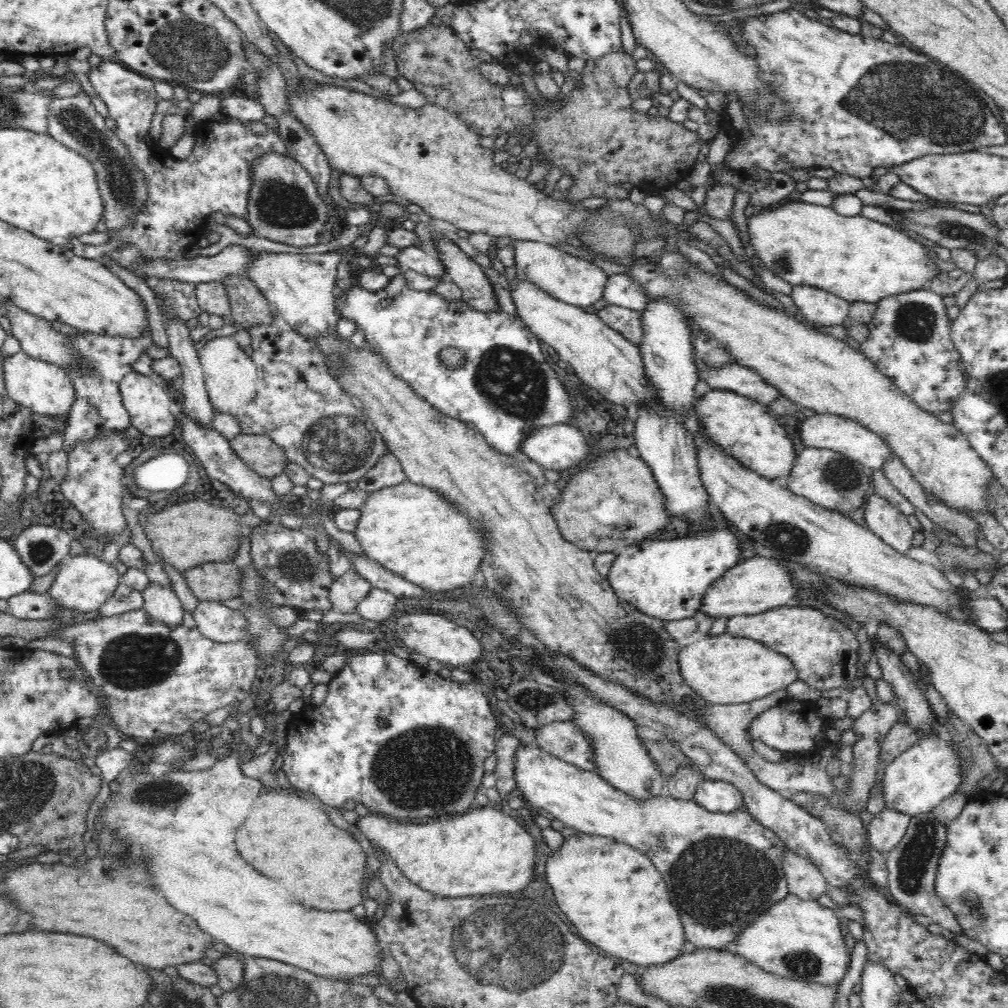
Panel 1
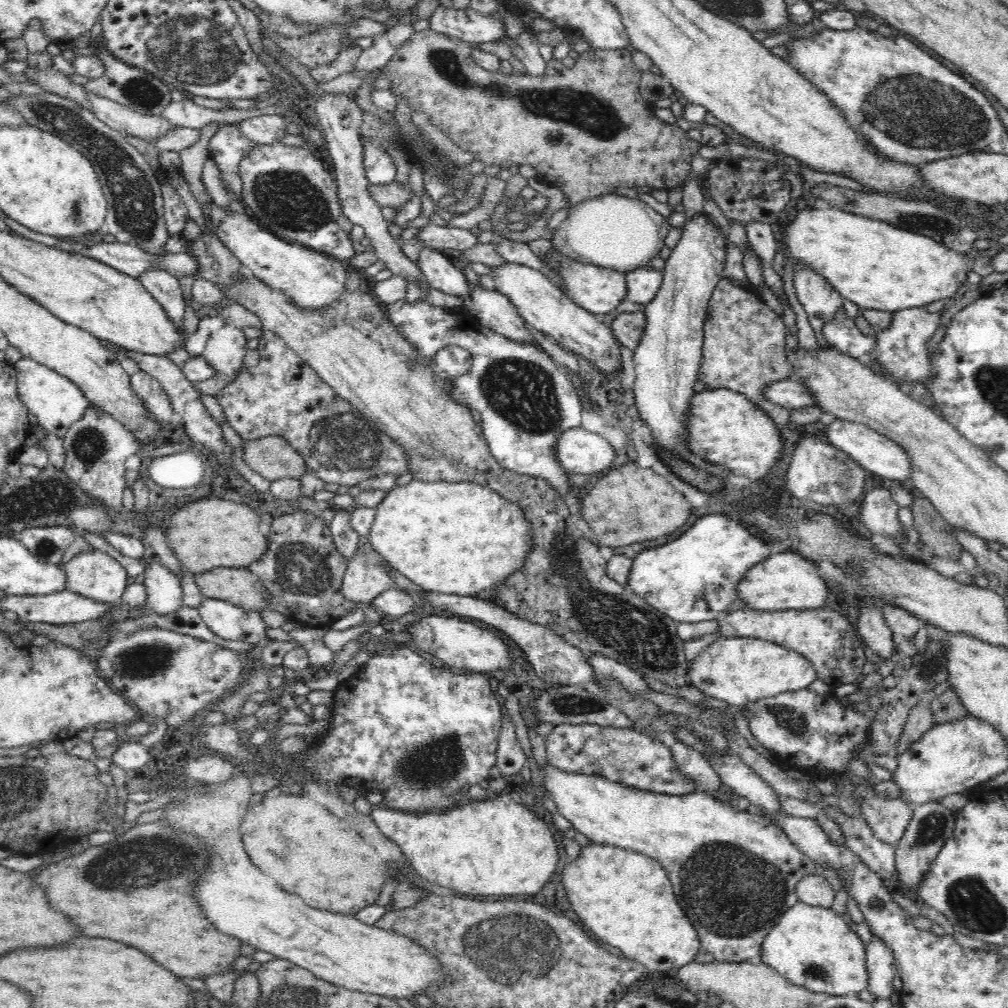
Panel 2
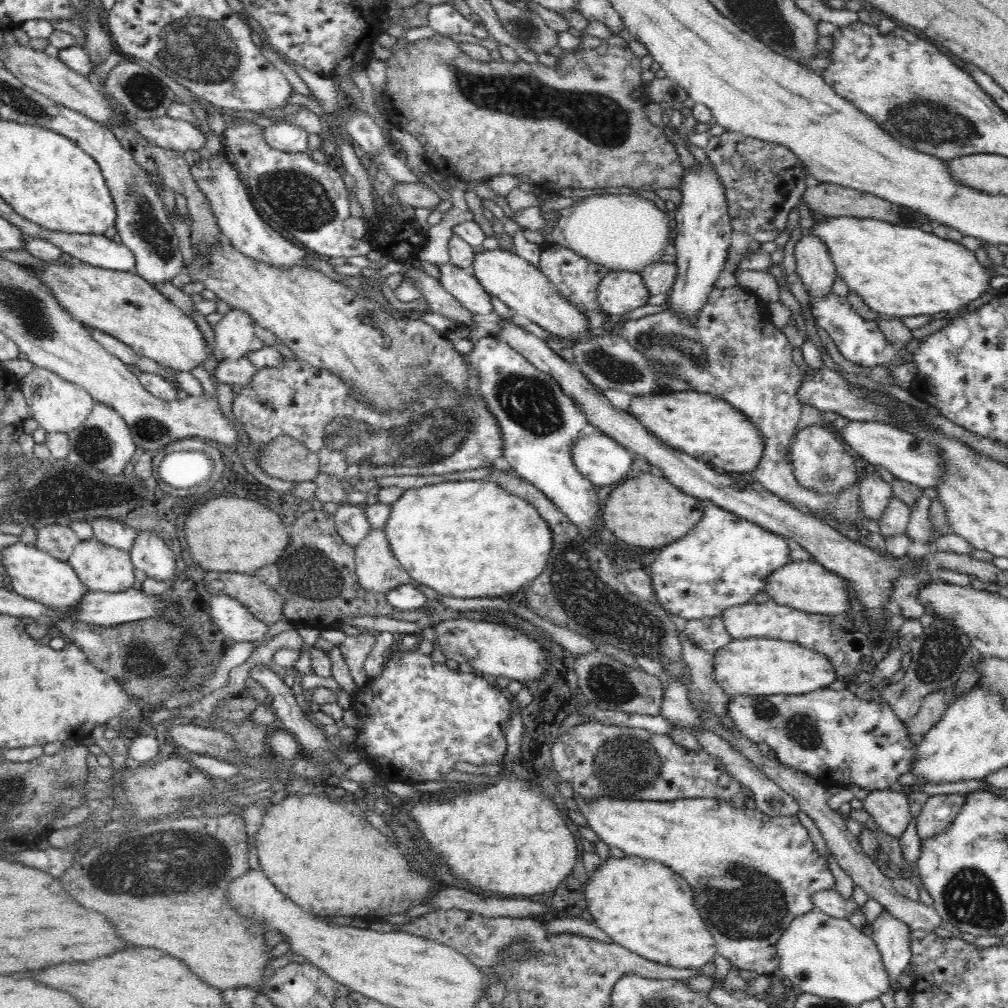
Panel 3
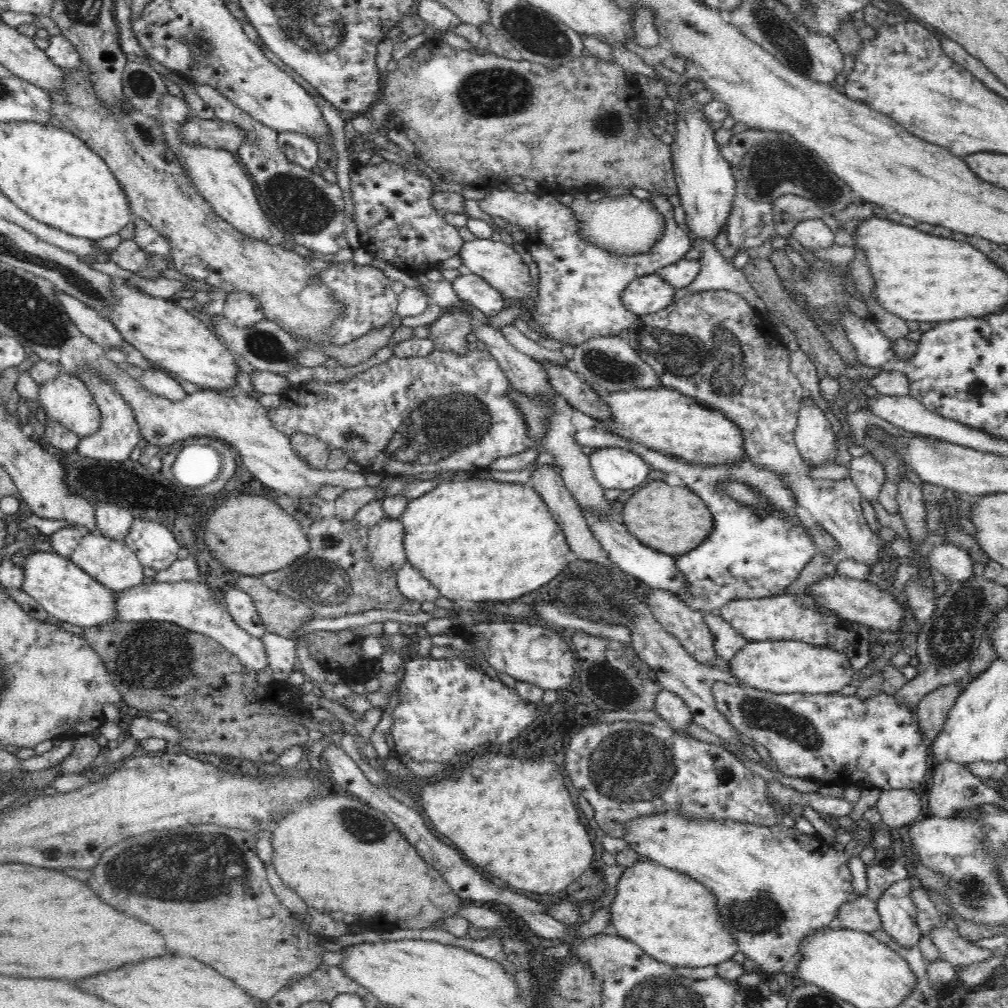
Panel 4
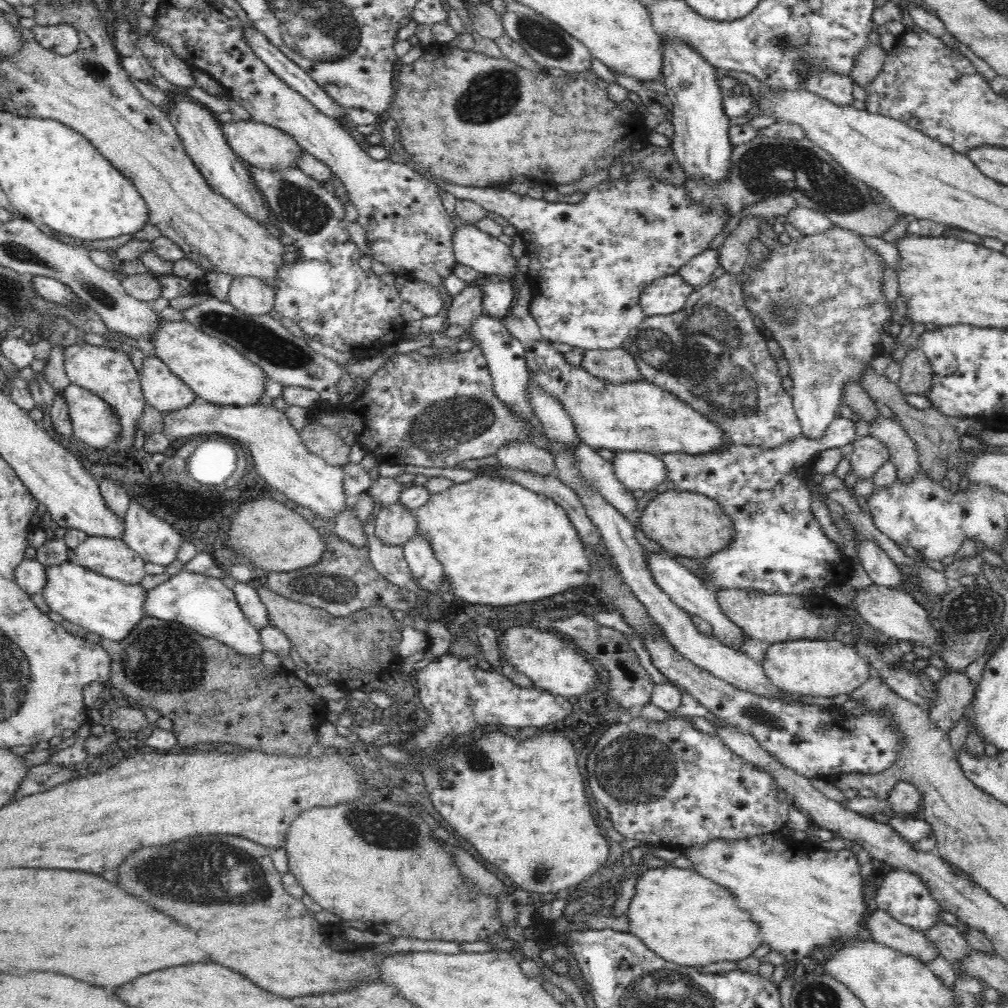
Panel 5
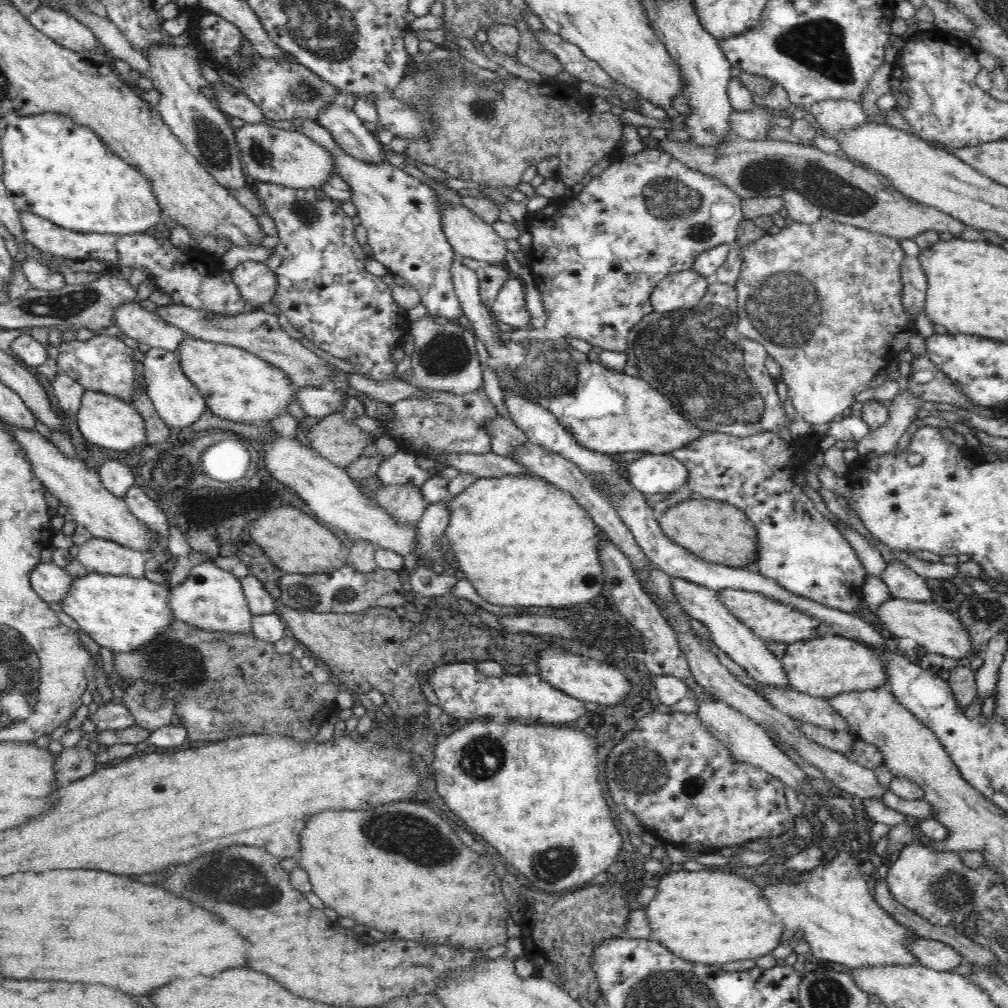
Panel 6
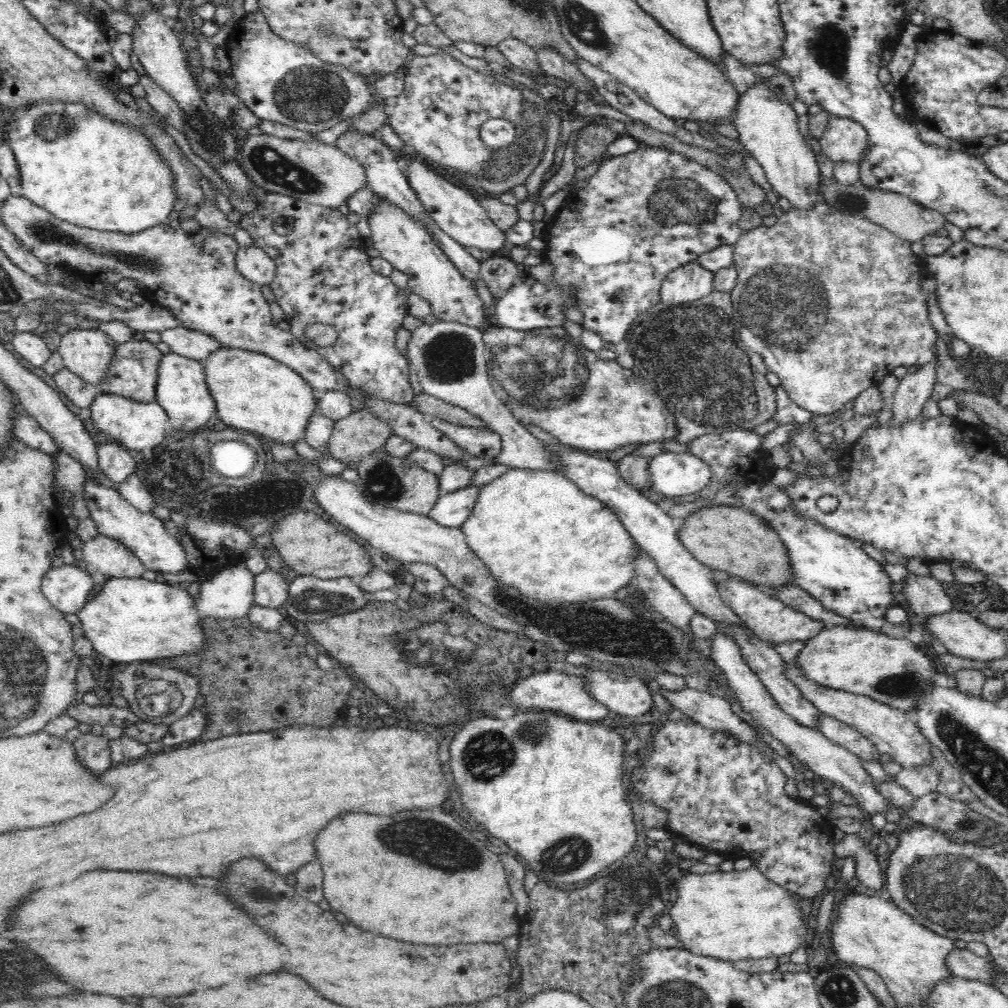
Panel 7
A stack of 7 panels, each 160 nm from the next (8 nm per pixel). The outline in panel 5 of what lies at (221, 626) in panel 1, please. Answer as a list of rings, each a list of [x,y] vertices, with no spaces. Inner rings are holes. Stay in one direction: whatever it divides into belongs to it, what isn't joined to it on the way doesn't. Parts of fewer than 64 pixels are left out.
[[[237,581],[231,589],[234,591],[243,615],[254,628],[260,630],[266,624],[269,624],[267,608],[261,601],[256,589],[248,585],[247,582],[243,583],[240,581]]]

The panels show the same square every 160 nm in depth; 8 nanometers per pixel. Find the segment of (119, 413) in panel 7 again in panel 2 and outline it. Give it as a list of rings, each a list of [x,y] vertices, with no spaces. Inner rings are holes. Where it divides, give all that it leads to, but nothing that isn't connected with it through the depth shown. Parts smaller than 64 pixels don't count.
[[[23,356],[13,368],[16,370],[18,380],[16,384],[18,399],[27,406],[35,423],[42,426],[47,433],[64,438],[68,430],[86,414],[87,404],[90,401],[68,378],[34,360]]]

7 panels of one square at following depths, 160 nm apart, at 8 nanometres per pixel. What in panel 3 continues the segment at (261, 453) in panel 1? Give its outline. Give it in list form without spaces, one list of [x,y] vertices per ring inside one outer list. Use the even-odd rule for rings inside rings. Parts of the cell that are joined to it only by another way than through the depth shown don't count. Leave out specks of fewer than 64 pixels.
[[[287,435],[272,439],[263,448],[259,466],[268,476],[288,482],[310,481],[320,474],[319,456]]]

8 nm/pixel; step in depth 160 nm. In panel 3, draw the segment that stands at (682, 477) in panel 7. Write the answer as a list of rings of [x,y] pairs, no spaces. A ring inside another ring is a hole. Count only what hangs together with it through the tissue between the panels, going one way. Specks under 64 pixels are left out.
[[[594,429],[575,440],[571,457],[578,472],[600,487],[616,485],[628,478],[633,461],[628,449]]]

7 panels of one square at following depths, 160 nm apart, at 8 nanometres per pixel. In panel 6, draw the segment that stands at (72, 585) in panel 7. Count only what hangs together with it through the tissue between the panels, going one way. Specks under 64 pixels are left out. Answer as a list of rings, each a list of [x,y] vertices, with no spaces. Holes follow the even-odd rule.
[[[53,562],[38,563],[30,573],[30,584],[34,592],[47,603],[59,603],[71,587],[71,576]]]

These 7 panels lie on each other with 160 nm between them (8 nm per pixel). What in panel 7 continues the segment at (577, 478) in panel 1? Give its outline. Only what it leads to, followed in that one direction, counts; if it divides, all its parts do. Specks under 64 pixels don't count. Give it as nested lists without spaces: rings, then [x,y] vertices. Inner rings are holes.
[[[713,505],[700,508],[685,518],[677,535],[697,561],[713,569],[726,571],[755,586],[773,589],[793,584],[791,562],[777,532],[762,518],[742,507]]]

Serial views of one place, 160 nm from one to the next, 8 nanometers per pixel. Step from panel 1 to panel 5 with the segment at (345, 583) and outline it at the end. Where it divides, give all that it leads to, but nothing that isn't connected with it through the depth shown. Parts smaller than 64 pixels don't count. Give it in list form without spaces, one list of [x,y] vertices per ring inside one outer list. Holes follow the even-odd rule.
[[[400,502],[382,507],[376,513],[375,535],[384,544],[403,546],[417,534],[414,511],[400,505]]]

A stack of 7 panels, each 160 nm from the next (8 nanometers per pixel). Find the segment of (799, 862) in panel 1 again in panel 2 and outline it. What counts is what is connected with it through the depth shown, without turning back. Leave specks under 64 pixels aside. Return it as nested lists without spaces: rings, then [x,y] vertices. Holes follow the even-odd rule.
[[[822,874],[802,876],[796,884],[795,893],[803,904],[831,909],[834,903],[834,891]]]

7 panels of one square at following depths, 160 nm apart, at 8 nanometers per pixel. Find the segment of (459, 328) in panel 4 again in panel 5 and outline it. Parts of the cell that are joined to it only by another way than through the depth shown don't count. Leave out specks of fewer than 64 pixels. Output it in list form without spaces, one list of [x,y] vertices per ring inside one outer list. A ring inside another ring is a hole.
[[[482,275],[478,280],[469,284],[462,292],[453,295],[452,302],[447,308],[448,315],[446,324],[463,326],[469,331],[470,324],[472,324],[478,316],[484,314],[481,282],[488,278],[487,275]]]

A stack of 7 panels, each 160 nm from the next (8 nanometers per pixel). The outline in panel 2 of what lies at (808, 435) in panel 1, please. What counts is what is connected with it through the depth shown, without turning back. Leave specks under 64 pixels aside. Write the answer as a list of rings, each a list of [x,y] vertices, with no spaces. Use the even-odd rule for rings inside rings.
[[[837,419],[826,426],[824,435],[830,444],[849,454],[863,469],[873,472],[878,480],[888,478],[897,484],[910,477],[911,464],[906,451],[899,444],[866,425]]]

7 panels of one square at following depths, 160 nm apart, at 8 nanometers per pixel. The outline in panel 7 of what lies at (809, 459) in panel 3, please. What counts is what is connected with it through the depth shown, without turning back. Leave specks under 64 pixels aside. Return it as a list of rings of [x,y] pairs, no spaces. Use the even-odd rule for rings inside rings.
[[[819,197],[810,210],[793,208],[777,218],[772,226],[758,226],[754,230],[743,232],[734,246],[734,266],[738,269],[738,282],[731,290],[732,306],[739,326],[739,341],[752,352],[763,357],[765,366],[770,372],[779,376],[781,385],[788,393],[790,400],[800,408],[814,415],[832,415],[836,411],[844,411],[846,403],[855,400],[862,392],[878,386],[886,375],[892,374],[895,368],[903,366],[928,365],[937,360],[937,334],[928,320],[928,295],[920,291],[916,282],[920,272],[920,257],[910,249],[910,242],[890,232],[887,228],[874,224],[867,218],[856,218],[847,211],[830,207]]]

